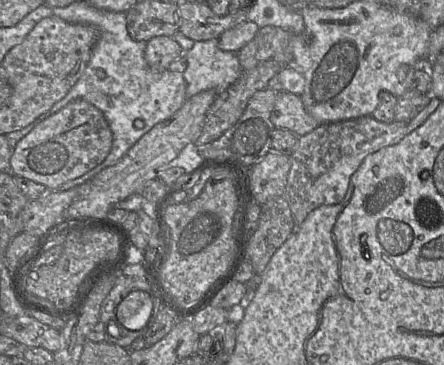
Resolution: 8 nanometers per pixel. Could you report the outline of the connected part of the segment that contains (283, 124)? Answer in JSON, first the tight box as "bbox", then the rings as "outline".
{"bbox":[270,91,320,136],"outline":[[[277,91],[277,97],[270,120],[275,128],[288,129],[303,136],[320,125],[304,108],[301,96]]]}

